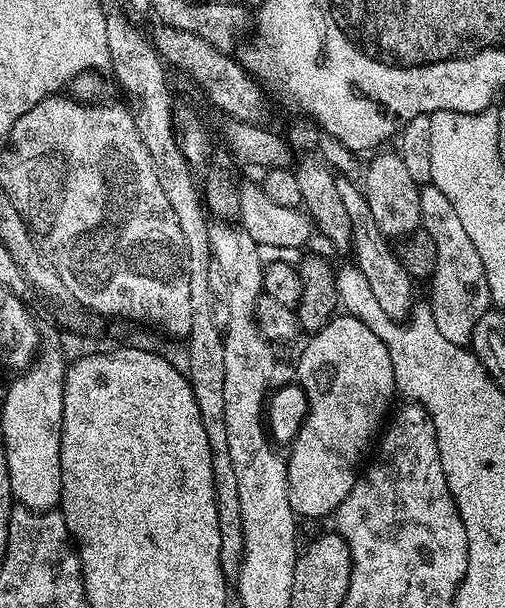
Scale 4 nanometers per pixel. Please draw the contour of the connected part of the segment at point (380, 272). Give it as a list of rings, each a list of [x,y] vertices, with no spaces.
[[[339,177],[336,189],[340,192],[340,200],[344,200],[348,220],[352,220],[352,254],[355,254],[358,270],[366,281],[365,289],[376,295],[376,301],[380,303],[380,308],[384,308],[384,312],[388,312],[388,316],[399,320],[409,319],[416,305],[415,279],[406,271],[401,257],[397,253],[394,255],[394,250],[390,247],[393,246],[391,239],[385,238],[380,232],[380,224],[376,224],[376,216],[372,216],[372,208],[368,208],[365,193],[354,186],[357,185],[351,179]]]

